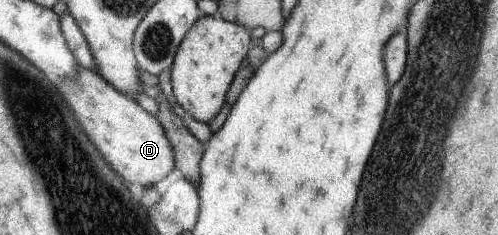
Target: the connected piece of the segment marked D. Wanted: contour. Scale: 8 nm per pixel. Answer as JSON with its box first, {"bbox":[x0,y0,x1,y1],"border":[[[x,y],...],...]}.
{"bbox":[56,66,175,187],"border":[[[80,66],[80,71],[74,79],[62,79],[60,85],[56,85],[60,95],[67,99],[68,107],[74,114],[80,127],[84,128],[84,133],[88,139],[100,149],[104,155],[106,163],[115,169],[129,185],[140,183],[144,187],[156,185],[158,181],[164,179],[168,173],[175,170],[174,167],[174,147],[164,131],[164,127],[157,117],[150,115],[135,99],[120,93],[113,85],[110,85],[97,71],[90,71]]]}

